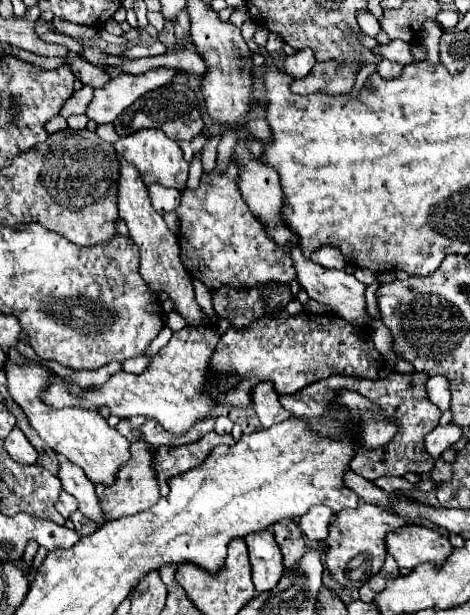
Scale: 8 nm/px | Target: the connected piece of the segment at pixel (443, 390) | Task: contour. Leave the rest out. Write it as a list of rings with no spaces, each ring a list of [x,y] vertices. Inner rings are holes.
[[[433,375],[427,381],[427,395],[429,399],[441,409],[447,411],[451,403],[451,391],[449,391],[449,381],[443,375]]]

